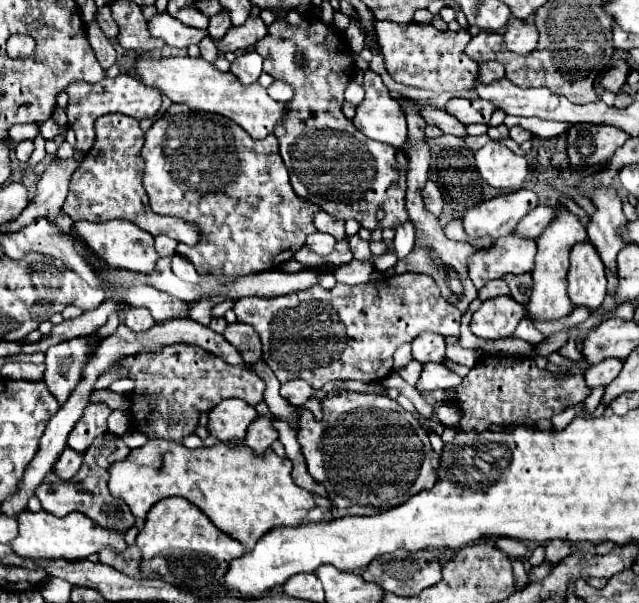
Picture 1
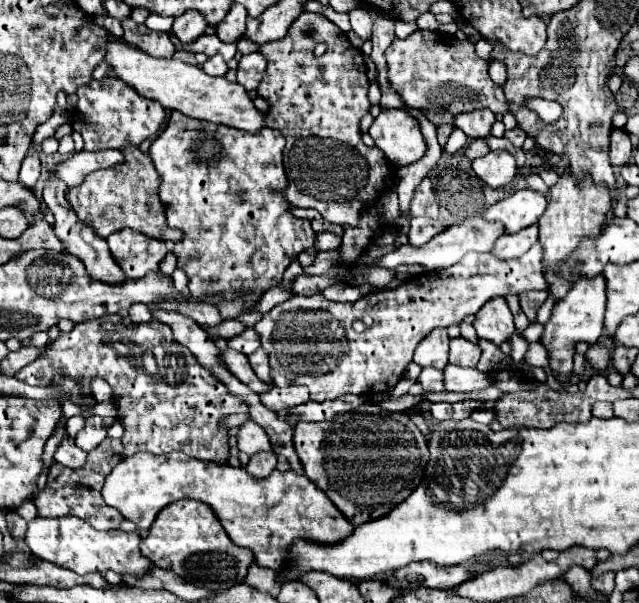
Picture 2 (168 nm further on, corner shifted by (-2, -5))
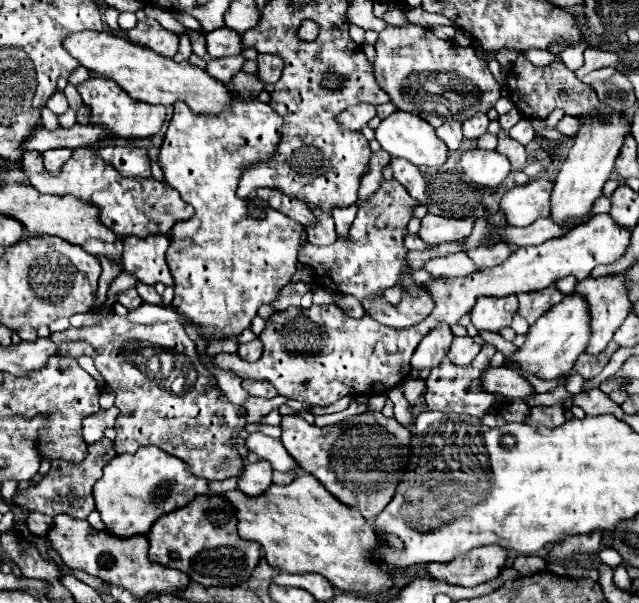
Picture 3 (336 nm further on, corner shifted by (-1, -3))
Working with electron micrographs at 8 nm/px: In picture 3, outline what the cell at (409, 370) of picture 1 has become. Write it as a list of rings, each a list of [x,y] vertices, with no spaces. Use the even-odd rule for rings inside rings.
[[[483,344],[479,356],[475,358],[475,364],[463,368],[463,366],[455,366],[449,362],[449,358],[445,358],[437,368],[431,370],[427,382],[427,390],[425,390],[425,402],[429,406],[429,410],[439,410],[439,412],[467,412],[473,414],[477,418],[481,418],[487,408],[491,404],[495,404],[495,396],[481,390],[479,386],[479,374],[481,370],[487,366],[487,358],[493,358],[497,350],[491,344]]]

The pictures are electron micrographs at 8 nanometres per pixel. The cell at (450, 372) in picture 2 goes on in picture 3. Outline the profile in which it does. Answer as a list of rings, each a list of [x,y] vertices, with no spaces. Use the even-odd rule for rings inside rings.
[[[487,366],[483,372],[481,372],[481,388],[485,392],[491,392],[499,398],[507,398],[507,400],[525,400],[527,396],[535,394],[535,390],[531,388],[531,384],[519,376],[517,372],[505,368],[505,366]]]

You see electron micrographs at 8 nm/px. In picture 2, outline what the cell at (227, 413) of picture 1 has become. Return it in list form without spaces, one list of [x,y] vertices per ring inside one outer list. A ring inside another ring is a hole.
[[[252,420],[240,428],[240,434],[236,438],[238,438],[240,452],[246,452],[250,456],[256,452],[272,452],[272,444],[268,440],[268,434]]]

